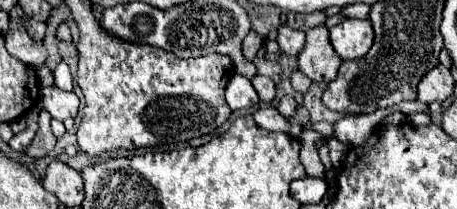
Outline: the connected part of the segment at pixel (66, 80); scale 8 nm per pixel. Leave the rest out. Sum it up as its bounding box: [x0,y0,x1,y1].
[53,62,73,90]

